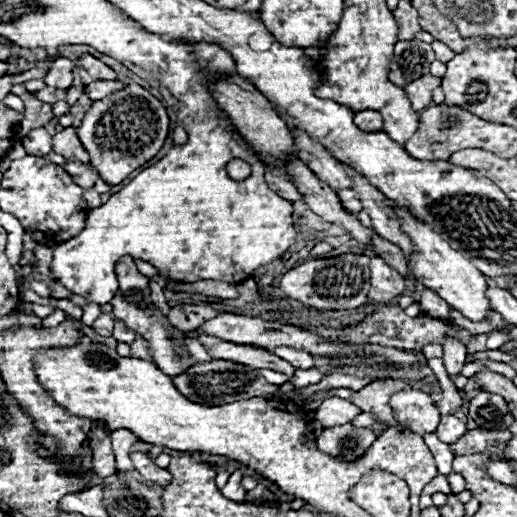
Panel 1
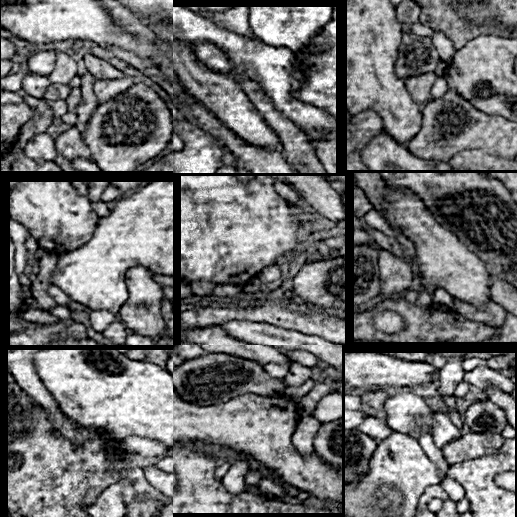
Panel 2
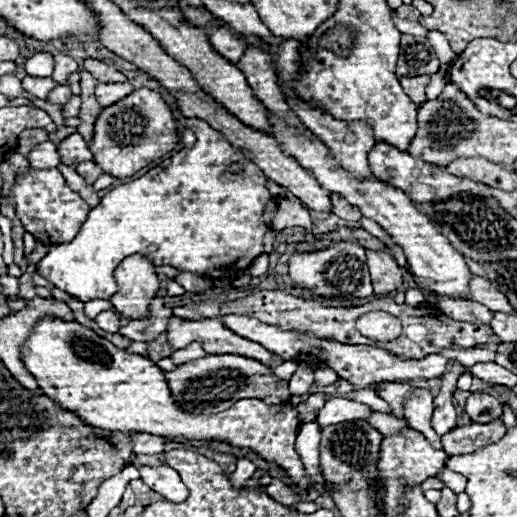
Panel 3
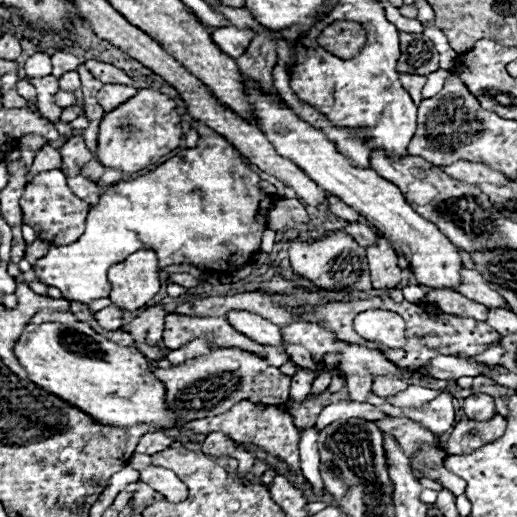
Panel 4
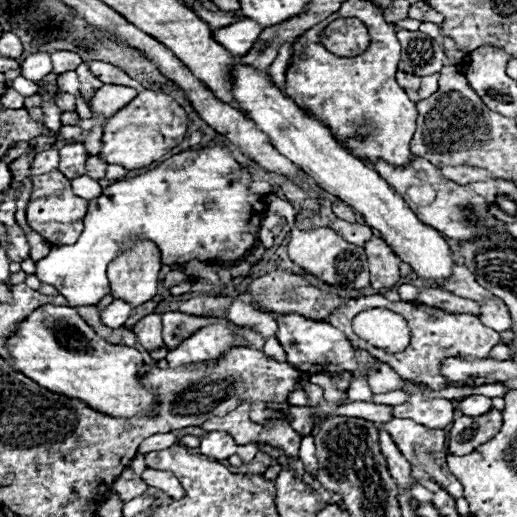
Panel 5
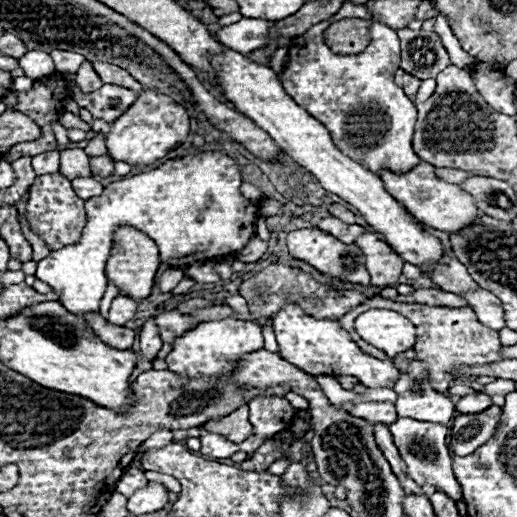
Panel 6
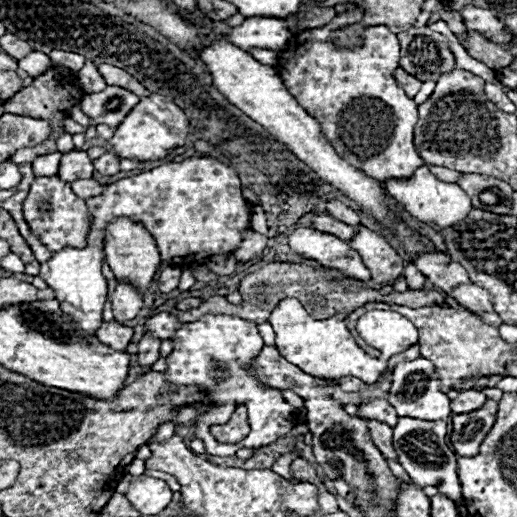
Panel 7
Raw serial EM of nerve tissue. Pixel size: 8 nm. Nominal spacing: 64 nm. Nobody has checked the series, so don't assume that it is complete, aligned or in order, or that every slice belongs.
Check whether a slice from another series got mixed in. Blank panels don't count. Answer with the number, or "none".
none

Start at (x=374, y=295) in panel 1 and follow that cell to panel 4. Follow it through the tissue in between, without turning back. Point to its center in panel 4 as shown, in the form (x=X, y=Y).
(x=383, y=259)

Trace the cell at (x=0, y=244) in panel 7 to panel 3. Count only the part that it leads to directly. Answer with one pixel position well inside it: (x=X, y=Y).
(x=10, y=285)

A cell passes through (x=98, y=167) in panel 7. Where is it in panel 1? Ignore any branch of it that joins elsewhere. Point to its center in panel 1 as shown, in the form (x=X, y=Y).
(x=83, y=175)

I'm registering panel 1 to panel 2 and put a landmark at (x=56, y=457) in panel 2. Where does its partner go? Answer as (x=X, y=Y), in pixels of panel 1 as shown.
(x=48, y=452)

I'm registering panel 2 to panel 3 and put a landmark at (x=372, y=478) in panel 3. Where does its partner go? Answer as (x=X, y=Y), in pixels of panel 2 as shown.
(x=370, y=485)

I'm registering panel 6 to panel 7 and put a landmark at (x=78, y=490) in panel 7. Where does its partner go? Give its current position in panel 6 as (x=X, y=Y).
(x=78, y=490)

